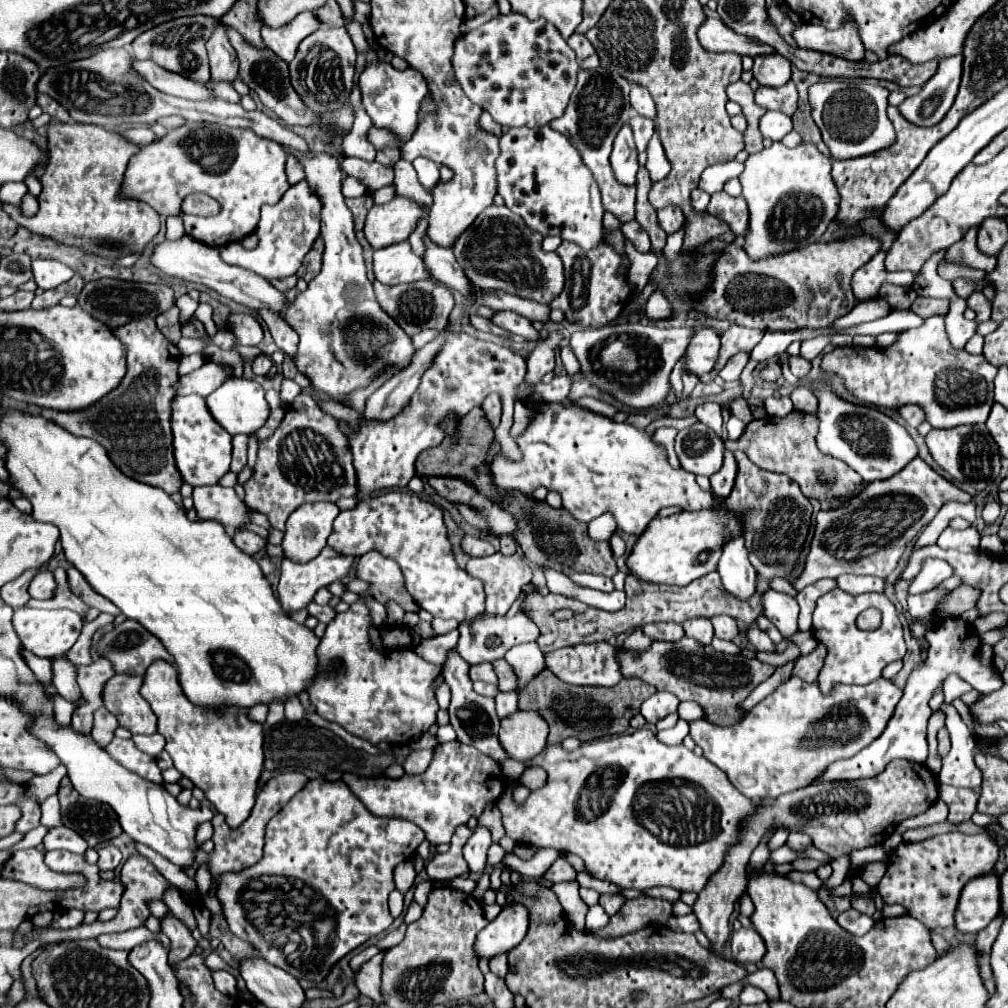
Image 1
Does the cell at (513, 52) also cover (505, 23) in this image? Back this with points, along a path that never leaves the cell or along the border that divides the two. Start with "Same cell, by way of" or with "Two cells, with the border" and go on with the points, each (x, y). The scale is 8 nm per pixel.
Same cell, by way of (513, 49), (505, 31)

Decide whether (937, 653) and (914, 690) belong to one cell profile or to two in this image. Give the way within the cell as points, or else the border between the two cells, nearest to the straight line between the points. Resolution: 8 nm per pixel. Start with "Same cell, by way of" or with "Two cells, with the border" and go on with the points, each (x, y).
Same cell, by way of (928, 673)

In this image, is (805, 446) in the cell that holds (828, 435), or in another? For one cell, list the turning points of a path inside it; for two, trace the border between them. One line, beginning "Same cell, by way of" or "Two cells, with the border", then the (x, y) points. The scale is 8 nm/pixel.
Two cells, with the border (815, 413), (819, 422), (816, 436), (818, 448), (824, 454), (832, 455), (846, 462), (850, 468), (853, 468), (863, 478), (864, 482)

